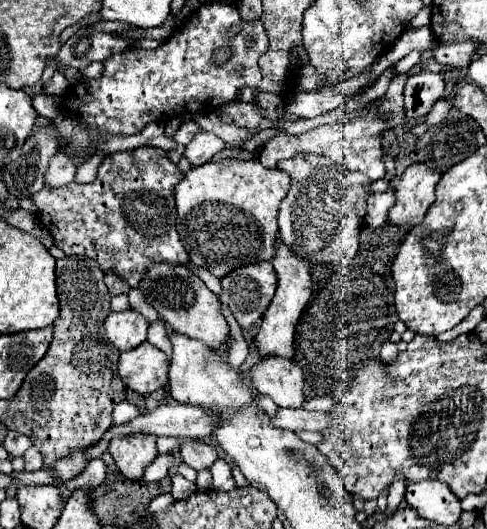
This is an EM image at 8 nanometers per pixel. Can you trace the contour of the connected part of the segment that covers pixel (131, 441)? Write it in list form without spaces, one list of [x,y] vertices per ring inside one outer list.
[[[131,434],[111,440],[109,452],[125,478],[141,480],[145,466],[149,466],[149,462],[153,462],[153,458],[157,456],[157,446],[153,436]]]

